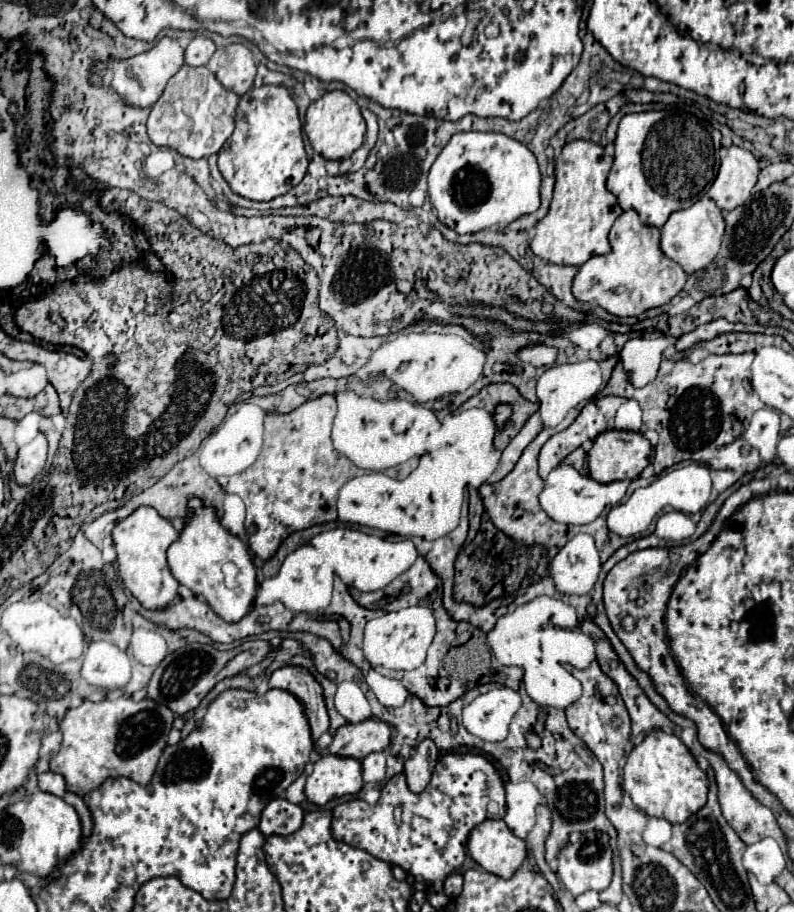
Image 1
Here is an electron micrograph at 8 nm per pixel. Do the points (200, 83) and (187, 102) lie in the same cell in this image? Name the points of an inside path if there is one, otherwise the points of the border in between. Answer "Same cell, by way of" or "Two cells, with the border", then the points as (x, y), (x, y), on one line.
Same cell, by way of (192, 93)

